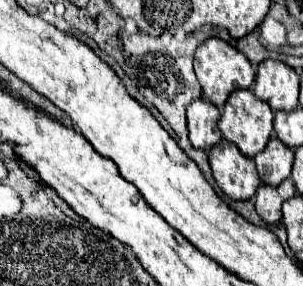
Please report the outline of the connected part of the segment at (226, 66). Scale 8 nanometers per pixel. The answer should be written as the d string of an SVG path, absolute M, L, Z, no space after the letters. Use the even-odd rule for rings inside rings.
M211 37L211 39L205 39L197 51L195 51L195 73L197 73L197 79L203 87L203 97L207 101L211 101L213 105L217 105L219 109L223 109L227 97L235 91L235 89L249 89L253 79L255 79L255 71L249 63L247 57L243 57L241 51L237 51L235 47L231 47L229 43L221 41L219 37ZM203 63L207 63L203 69Z

